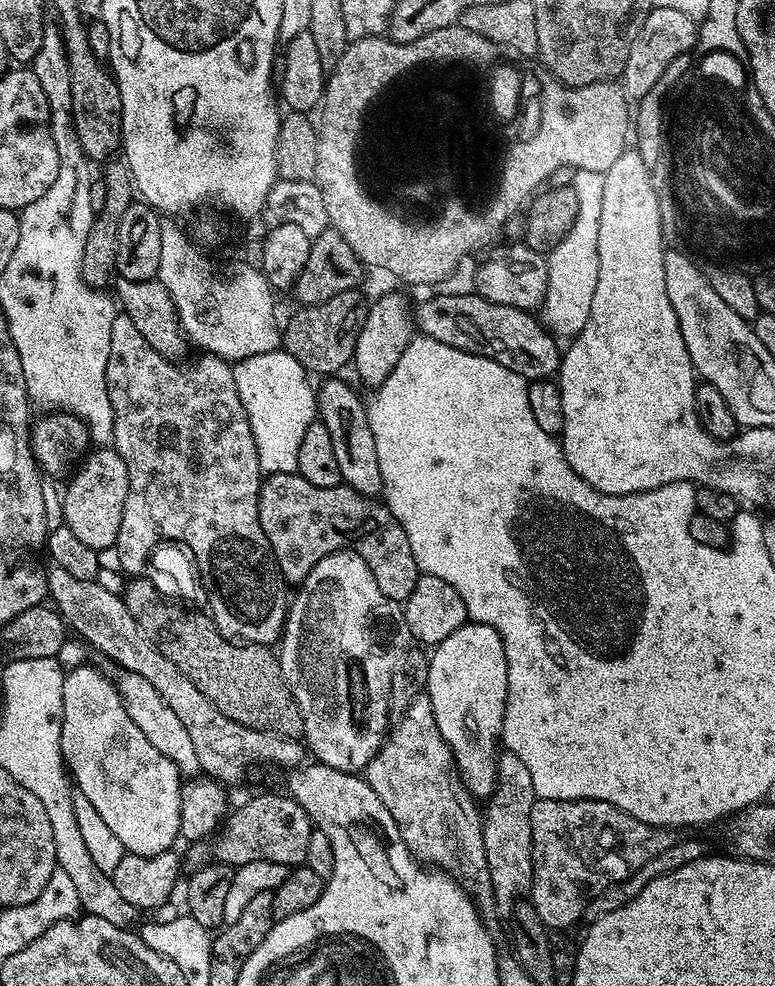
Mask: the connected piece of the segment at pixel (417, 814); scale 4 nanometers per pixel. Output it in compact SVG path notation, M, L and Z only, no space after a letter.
M413 695L409 699L409 708L395 721L390 735L380 747L380 752L368 764L366 779L372 787L372 792L378 794L382 806L390 810L390 818L394 818L398 834L402 834L402 842L406 842L410 854L425 866L447 872L469 896L475 899L481 913L491 913L494 901L490 870L486 866L482 814L472 793L460 780L460 769L456 767L450 746L446 746L438 730L438 722L434 722L434 706L430 706L427 695Z

